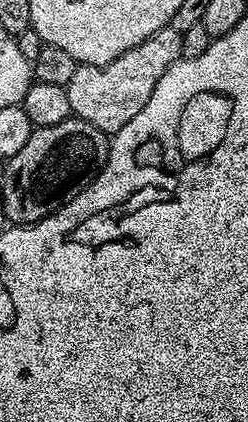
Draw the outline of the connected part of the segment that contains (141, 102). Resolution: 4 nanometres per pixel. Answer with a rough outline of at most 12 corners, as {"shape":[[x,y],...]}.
{"shape":[[171,25],[104,67],[77,65],[70,109],[115,133],[182,57]]}

